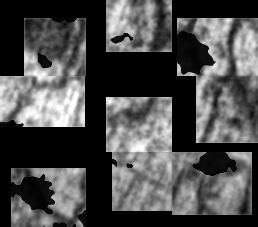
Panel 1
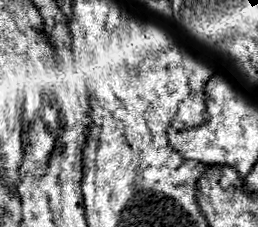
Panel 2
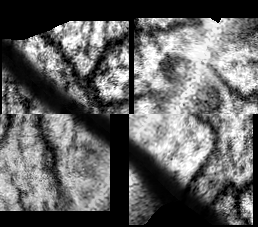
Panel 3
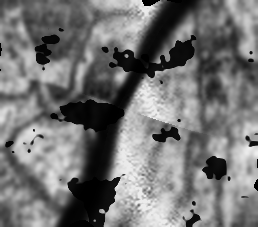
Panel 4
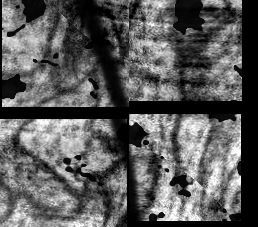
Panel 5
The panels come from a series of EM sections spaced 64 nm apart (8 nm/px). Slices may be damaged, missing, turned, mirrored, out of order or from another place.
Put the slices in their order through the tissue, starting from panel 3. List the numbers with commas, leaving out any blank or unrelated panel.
3, 2, 5, 4, 1

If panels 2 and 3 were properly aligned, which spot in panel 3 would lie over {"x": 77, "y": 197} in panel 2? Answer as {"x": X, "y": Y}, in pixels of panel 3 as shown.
{"x": 43, "y": 173}

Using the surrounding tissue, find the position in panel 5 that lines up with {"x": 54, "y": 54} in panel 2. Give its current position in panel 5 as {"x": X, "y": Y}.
{"x": 207, "y": 65}

